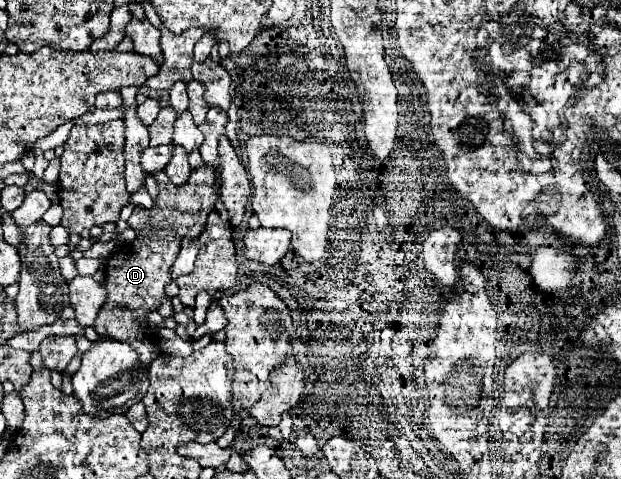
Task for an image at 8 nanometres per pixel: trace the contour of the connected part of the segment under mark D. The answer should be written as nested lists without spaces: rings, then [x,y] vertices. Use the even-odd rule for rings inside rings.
[[[202,165],[192,169],[188,183],[174,185],[164,171],[154,175],[158,181],[158,197],[154,199],[154,207],[134,207],[132,217],[128,219],[130,227],[136,231],[136,239],[132,243],[124,243],[116,247],[114,253],[128,255],[112,255],[106,259],[106,279],[104,285],[108,289],[108,299],[102,305],[94,329],[98,335],[122,341],[132,345],[140,353],[140,361],[148,365],[154,357],[158,357],[154,333],[146,323],[146,315],[156,311],[162,299],[166,297],[164,287],[170,281],[170,267],[180,251],[182,239],[197,239],[206,229],[206,219],[212,211],[216,211],[218,201],[218,169],[214,165]]]

